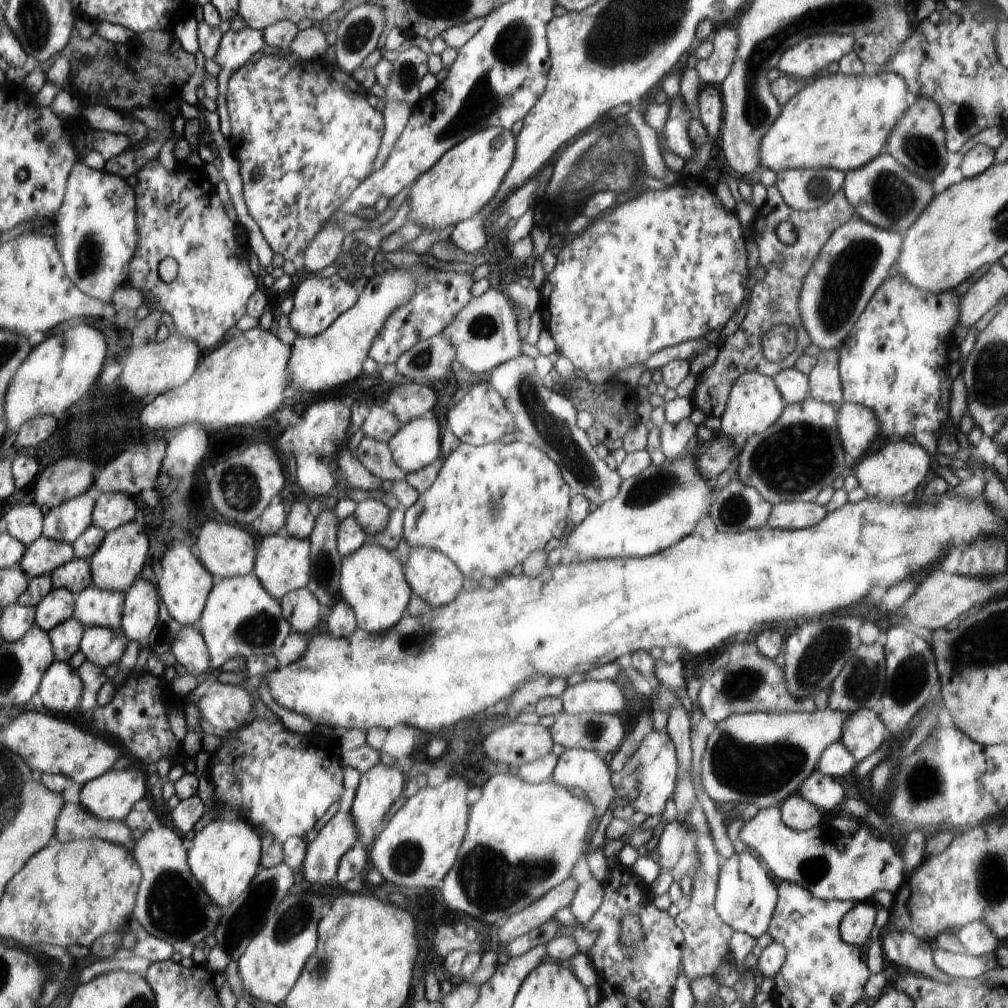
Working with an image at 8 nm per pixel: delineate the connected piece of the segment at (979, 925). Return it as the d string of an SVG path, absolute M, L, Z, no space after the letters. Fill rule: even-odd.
M984 919L961 926L955 935L966 951L977 957L994 955L996 949L1002 945L992 927Z

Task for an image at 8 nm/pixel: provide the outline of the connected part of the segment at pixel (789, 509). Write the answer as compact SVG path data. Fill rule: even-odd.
M804 501L775 504L768 526L771 529L805 529L819 523L825 516L825 506Z

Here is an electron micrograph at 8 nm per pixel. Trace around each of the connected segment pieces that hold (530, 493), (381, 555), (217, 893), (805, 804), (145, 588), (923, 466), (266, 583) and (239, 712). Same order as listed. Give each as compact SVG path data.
M527 440L479 447L460 443L443 459L435 484L406 509L403 536L412 549L424 547L445 554L470 580L479 582L483 576L500 580L510 576L512 568L522 564L530 552L544 550L552 538L560 539L568 522L568 485L560 466Z
M370 538L358 550L343 558L340 598L354 611L357 628L378 634L399 624L406 615L408 600L412 596L404 573L395 554L390 554L387 548L379 544L371 543Z
M220 816L196 834L189 859L196 878L211 898L226 910L250 886L262 866L262 854L262 840L252 827Z
M800 794L788 797L779 807L781 820L795 831L807 831L825 822L825 816Z
M140 578L127 592L123 630L128 640L138 640L146 645L156 630L161 615L160 586Z
M888 440L872 454L866 454L856 466L854 472L861 486L870 499L888 500L902 499L910 490L918 488L930 470L930 455L924 452L914 440Z
M284 533L265 536L261 539L260 550L256 552L255 574L268 594L280 602L282 597L296 589L307 586L311 580L310 539L290 537Z
M212 682L198 706L207 728L219 733L235 731L249 722L252 696L239 685Z

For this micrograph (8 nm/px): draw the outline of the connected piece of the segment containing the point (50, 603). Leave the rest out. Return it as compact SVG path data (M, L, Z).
M67 588L54 589L38 606L37 625L49 633L75 617L77 596Z

